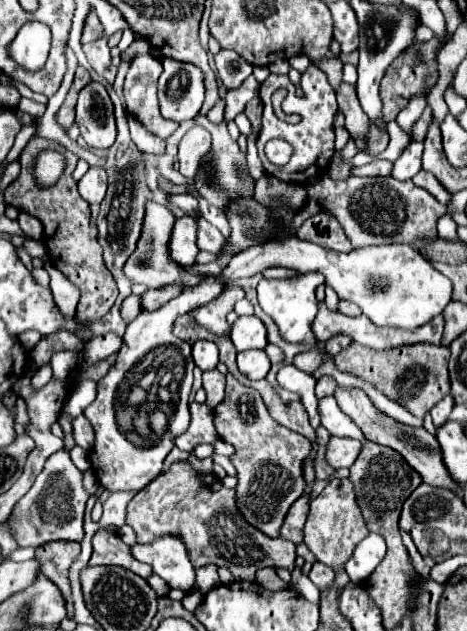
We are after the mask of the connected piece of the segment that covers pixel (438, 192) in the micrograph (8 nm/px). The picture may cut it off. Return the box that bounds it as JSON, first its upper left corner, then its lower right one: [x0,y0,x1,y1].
[414,170,451,203]

